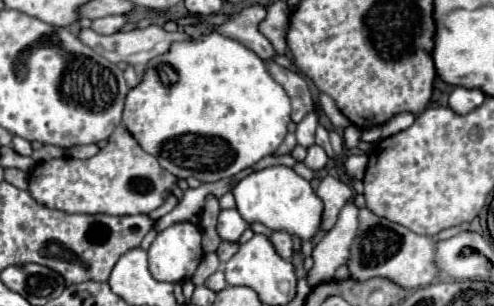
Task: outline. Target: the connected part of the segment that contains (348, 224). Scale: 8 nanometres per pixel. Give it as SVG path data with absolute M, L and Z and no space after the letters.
M353 202L345 204L337 224L321 238L313 250L313 268L307 272L307 282L311 288L323 282L331 282L335 270L347 262L353 236L357 232L357 206Z

